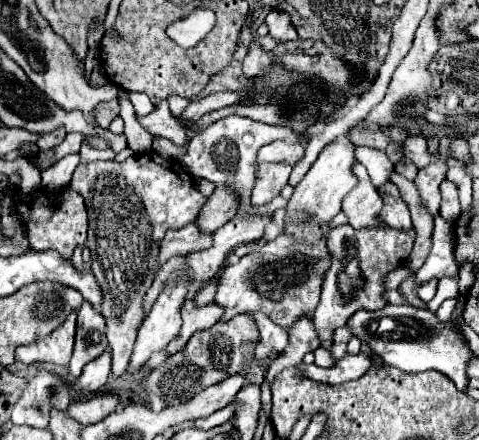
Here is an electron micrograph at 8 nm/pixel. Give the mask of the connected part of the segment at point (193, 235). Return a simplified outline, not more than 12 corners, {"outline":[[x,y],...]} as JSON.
{"outline":[[195,223],[161,239],[157,265],[211,245],[209,233]]}

